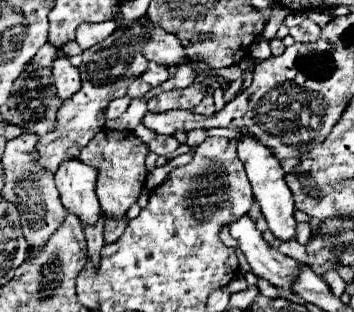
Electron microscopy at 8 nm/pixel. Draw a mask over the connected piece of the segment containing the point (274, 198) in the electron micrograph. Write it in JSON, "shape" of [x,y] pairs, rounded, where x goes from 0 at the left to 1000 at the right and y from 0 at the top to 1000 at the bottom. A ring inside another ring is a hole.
{"shape":[[[684,423],[678,442],[672,442],[672,506],[684,513],[684,526],[695,538],[701,577],[706,577],[712,609],[718,609],[718,635],[729,641],[729,654],[740,667],[740,686],[746,686],[746,699],[757,712],[757,731],[774,744],[780,763],[825,769],[831,744],[836,744],[831,737],[831,724],[836,724],[836,705],[831,705],[831,641],[825,641],[825,615],[819,615],[814,590],[802,583],[802,545],[797,545],[785,506],[774,500],[768,474],[746,468],[712,429]]]}

